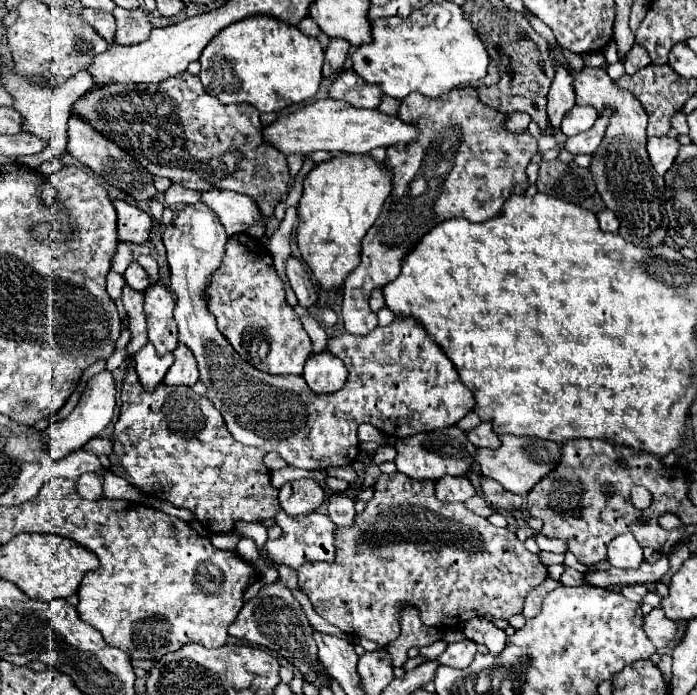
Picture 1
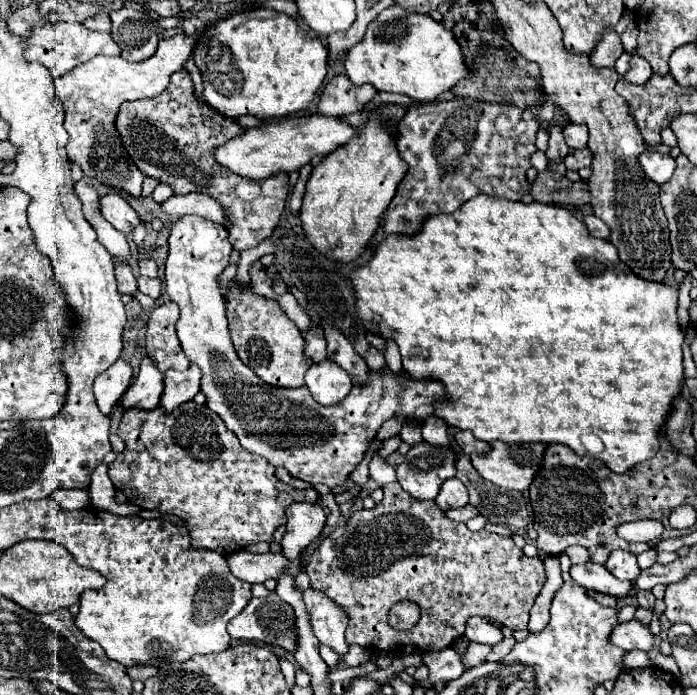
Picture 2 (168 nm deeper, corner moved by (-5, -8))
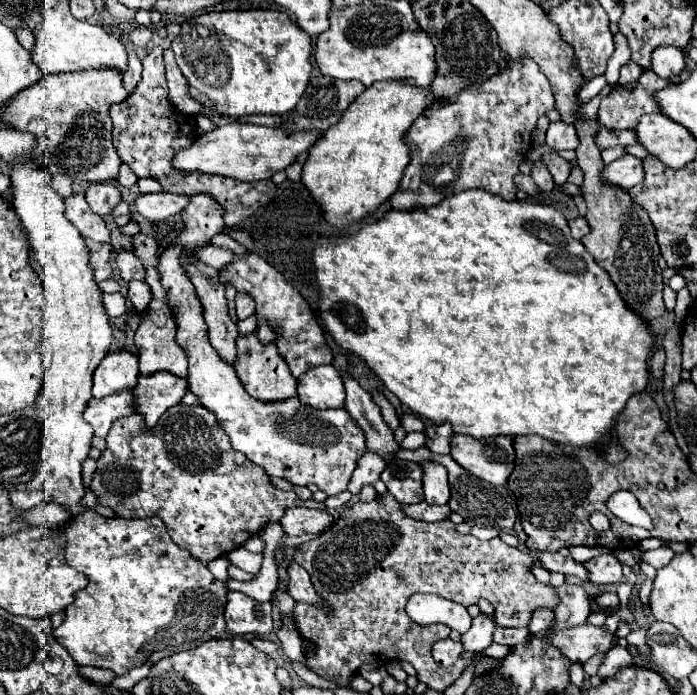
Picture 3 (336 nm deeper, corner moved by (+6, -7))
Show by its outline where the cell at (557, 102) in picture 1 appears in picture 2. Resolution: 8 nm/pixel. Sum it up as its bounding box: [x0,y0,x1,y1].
[547,126,569,162]

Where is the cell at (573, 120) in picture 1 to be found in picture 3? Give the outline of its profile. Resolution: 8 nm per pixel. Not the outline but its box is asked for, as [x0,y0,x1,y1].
[546,121,578,151]

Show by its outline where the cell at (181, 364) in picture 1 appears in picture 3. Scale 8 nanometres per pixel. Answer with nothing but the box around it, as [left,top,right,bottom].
[134,371,186,427]

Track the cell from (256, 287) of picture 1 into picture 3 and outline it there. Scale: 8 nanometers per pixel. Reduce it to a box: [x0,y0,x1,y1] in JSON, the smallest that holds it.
[234,333,296,401]

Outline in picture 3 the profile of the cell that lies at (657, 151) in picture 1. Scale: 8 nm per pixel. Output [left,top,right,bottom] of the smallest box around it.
[604,155,644,189]

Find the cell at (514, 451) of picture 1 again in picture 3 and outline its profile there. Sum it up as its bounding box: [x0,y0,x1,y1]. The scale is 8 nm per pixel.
[450,433,516,485]

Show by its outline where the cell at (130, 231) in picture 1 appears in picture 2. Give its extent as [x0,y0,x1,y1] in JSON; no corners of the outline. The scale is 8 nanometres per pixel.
[101,194,139,234]

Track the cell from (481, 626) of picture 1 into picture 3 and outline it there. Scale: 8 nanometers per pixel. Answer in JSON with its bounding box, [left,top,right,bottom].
[406,595,472,633]

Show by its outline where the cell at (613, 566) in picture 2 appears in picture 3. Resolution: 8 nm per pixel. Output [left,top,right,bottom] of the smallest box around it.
[584,553,622,585]

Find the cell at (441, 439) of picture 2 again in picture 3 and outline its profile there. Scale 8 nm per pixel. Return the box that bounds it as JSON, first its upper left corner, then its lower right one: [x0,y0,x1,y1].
[401,432,425,450]

